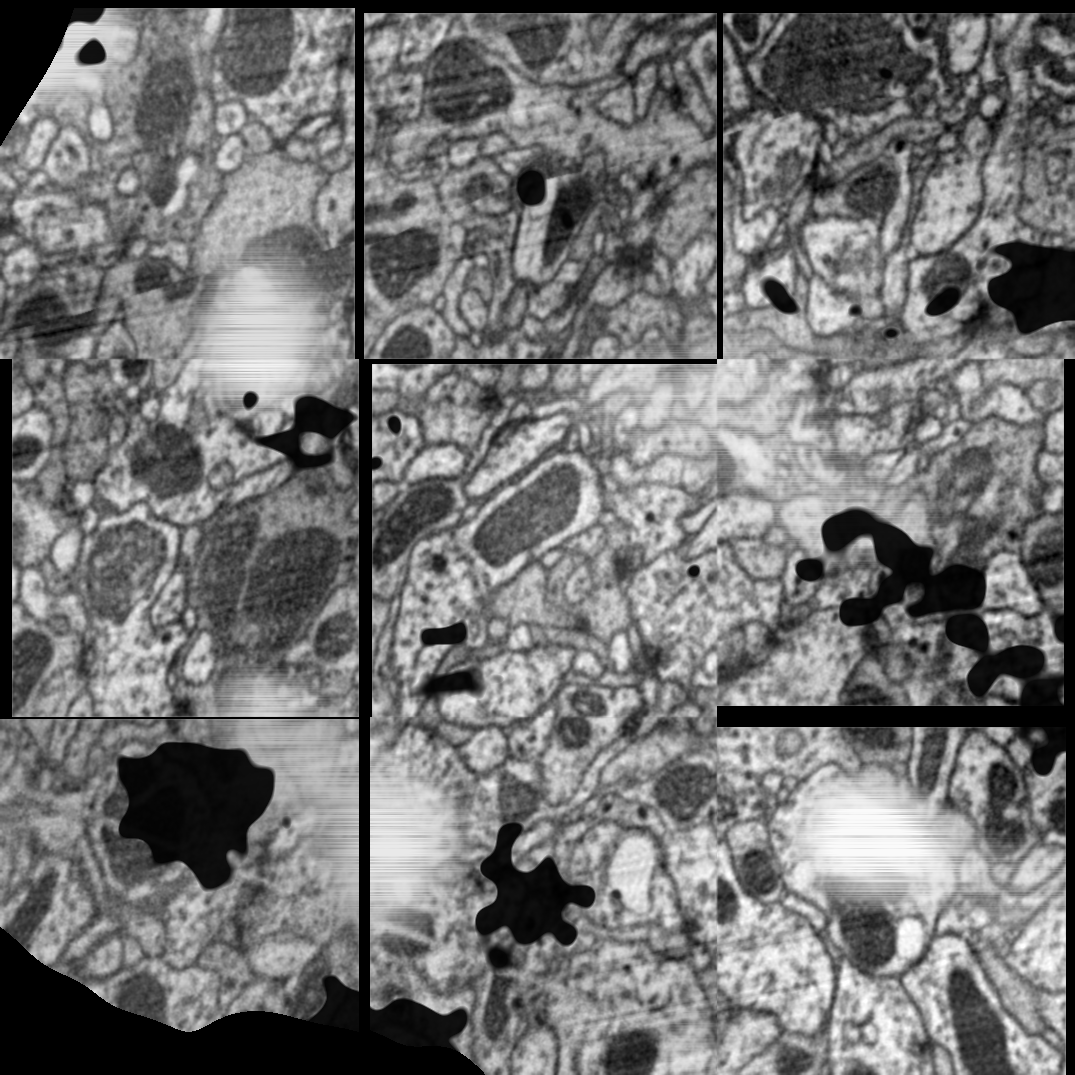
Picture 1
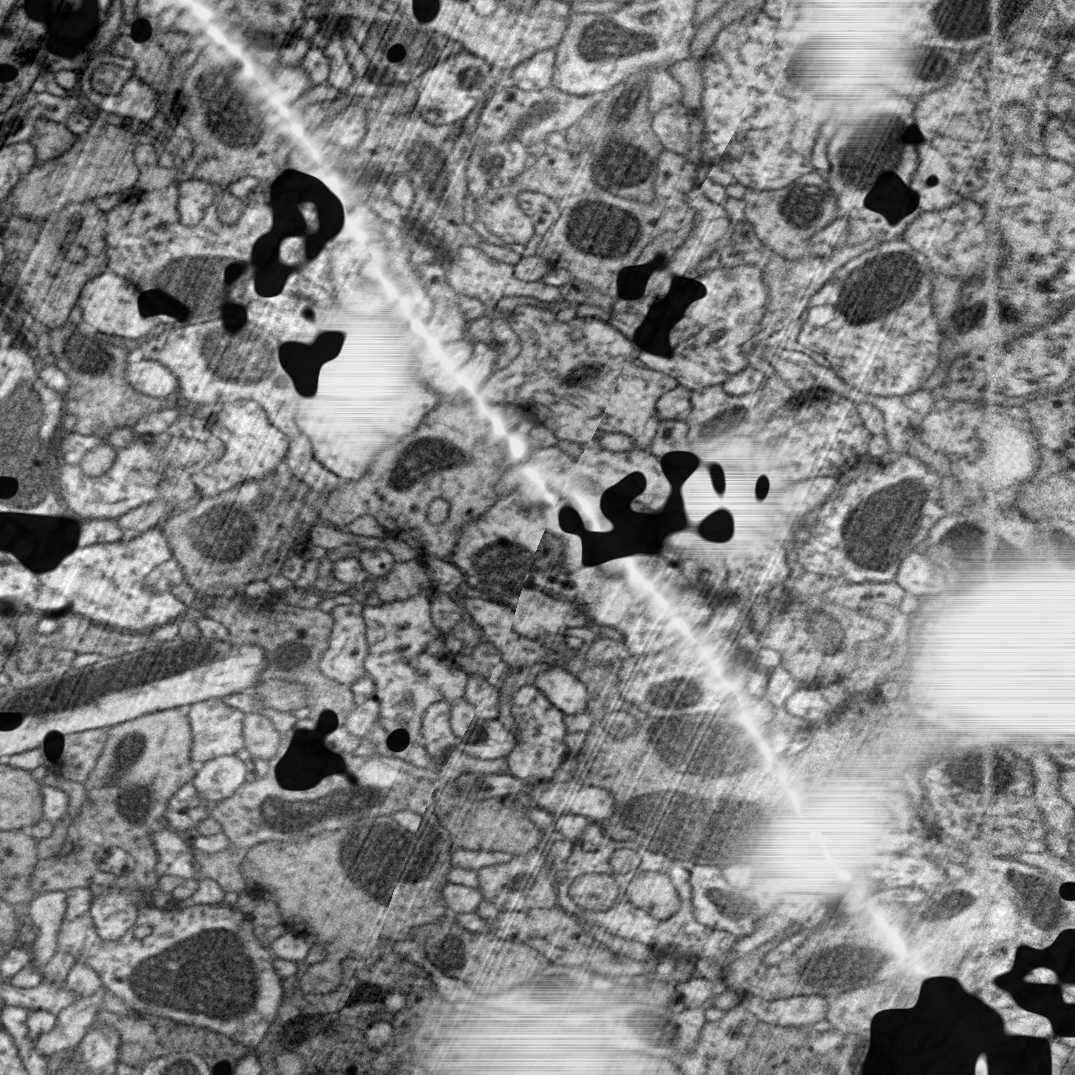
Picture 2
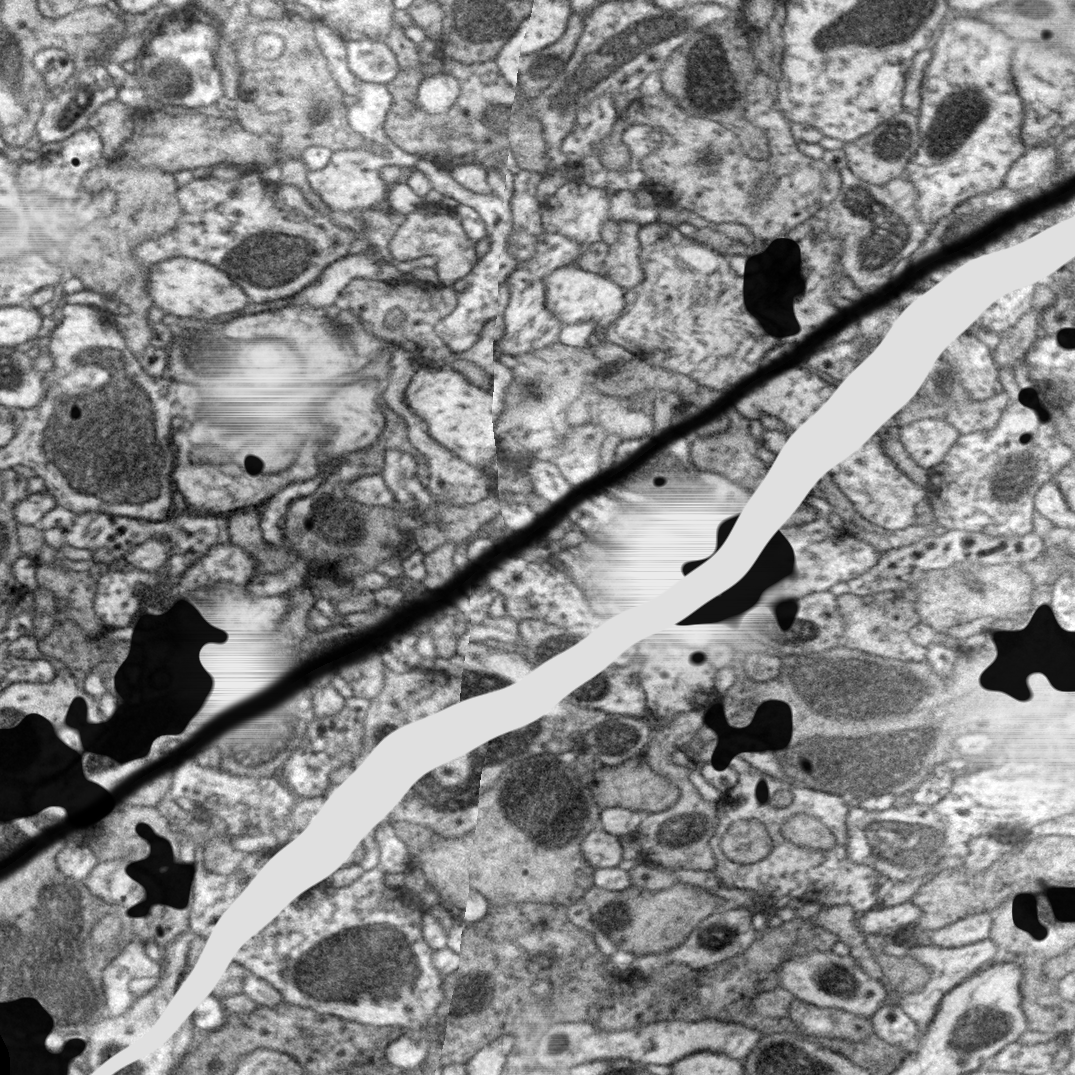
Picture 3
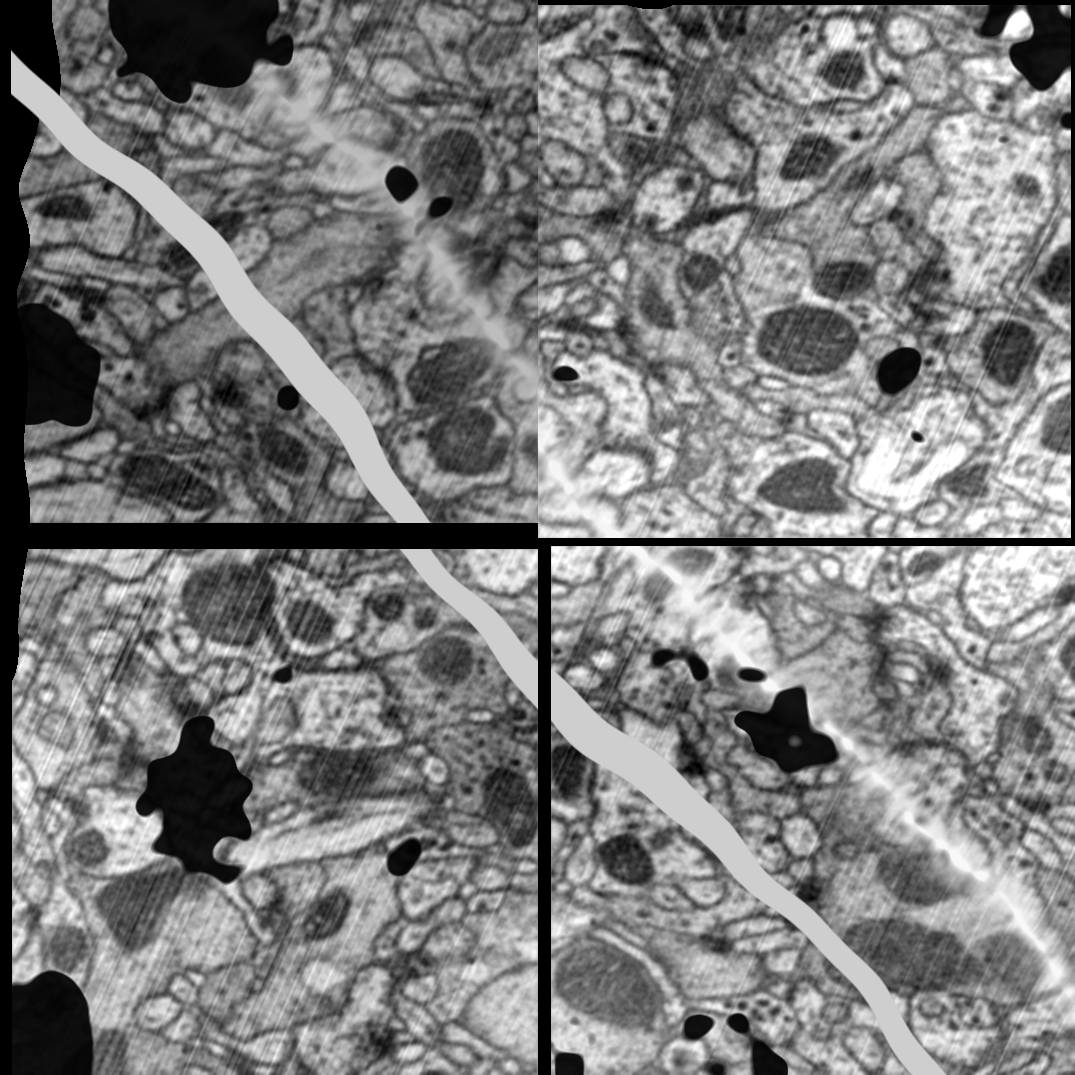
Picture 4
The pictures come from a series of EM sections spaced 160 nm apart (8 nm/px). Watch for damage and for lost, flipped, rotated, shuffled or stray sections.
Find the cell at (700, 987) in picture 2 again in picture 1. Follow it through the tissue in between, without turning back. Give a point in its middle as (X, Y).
(67, 548)

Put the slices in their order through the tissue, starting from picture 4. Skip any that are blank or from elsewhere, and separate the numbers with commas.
4, 2, 3, 1

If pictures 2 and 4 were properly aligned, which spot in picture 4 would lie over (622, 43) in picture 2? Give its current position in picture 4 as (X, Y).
(831, 148)

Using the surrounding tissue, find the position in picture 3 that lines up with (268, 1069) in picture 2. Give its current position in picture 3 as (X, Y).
(457, 1027)

